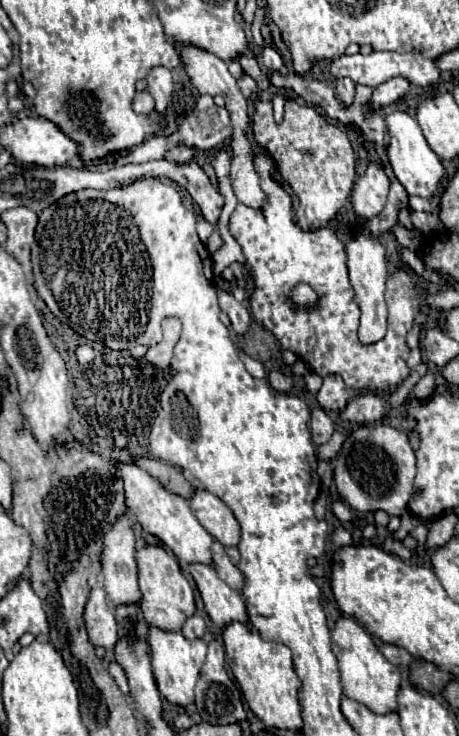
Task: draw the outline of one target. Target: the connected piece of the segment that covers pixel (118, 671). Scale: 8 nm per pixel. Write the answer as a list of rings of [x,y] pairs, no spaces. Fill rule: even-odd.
[[[111,661],[109,663],[109,673],[111,673],[111,677],[115,679],[115,683],[119,685],[119,689],[125,693],[125,695],[129,695],[129,685],[127,685],[127,677],[125,677],[125,671],[123,671],[123,667],[119,665],[119,663],[115,663],[115,661]]]

